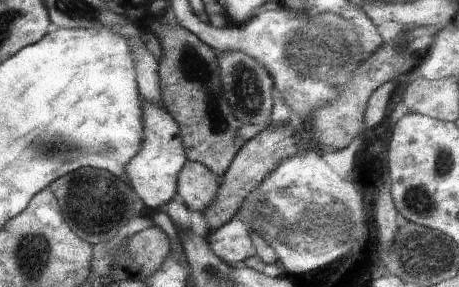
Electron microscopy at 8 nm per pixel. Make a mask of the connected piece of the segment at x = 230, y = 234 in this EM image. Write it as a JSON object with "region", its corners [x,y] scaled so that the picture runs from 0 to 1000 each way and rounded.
{"region":[[[501,767],[466,808],[453,805],[444,829],[462,885],[505,930],[560,889],[545,805],[527,767]]]}

